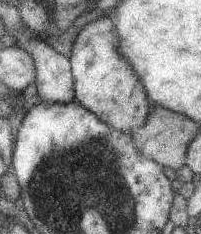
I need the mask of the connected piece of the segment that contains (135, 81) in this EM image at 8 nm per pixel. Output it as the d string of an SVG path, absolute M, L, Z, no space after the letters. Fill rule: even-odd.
M102 16L84 26L76 36L70 57L78 102L110 126L127 133L142 128L147 123L152 100L138 71L119 49L119 34L114 16Z

